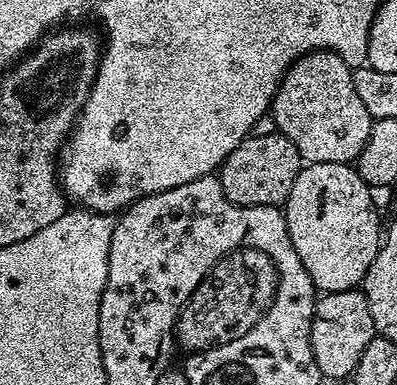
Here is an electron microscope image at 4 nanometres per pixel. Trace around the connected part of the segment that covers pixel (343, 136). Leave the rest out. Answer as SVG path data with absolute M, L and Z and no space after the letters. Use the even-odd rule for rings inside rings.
M333 50L310 51L289 67L272 101L272 115L278 132L296 145L307 163L352 164L363 149L374 121L359 93L355 93L353 68Z

